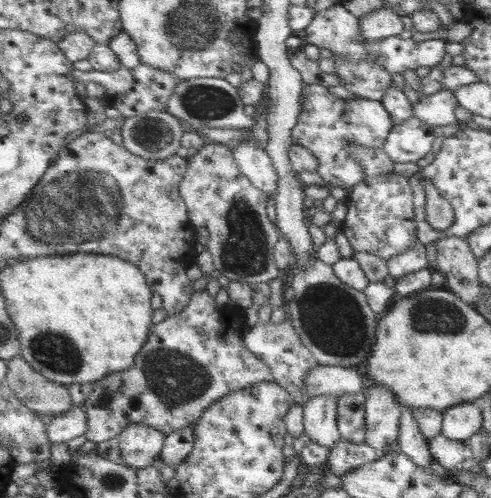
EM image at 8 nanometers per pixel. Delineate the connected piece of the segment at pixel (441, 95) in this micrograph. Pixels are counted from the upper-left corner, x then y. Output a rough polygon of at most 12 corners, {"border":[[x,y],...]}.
{"border":[[443,88],[420,97],[413,114],[433,128],[458,125],[459,101]]}

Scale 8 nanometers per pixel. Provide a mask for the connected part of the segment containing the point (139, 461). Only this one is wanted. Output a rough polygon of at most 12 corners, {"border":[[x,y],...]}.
{"border":[[128,424],[118,434],[124,462],[135,469],[160,458],[166,434]]}

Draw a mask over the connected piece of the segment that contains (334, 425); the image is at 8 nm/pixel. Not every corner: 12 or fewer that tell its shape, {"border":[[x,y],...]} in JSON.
{"border":[[340,397],[304,405],[305,438],[333,450],[342,439]]}

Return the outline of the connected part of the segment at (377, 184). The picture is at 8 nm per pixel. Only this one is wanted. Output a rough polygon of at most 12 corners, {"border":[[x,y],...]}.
{"border":[[366,176],[340,227],[388,262],[418,241],[410,177]]}

